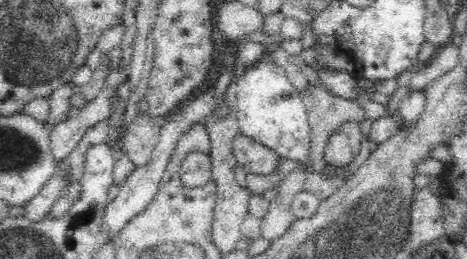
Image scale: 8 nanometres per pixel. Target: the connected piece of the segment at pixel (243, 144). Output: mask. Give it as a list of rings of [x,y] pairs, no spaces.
[[[239,131],[235,136],[233,154],[237,164],[251,174],[271,174],[277,170],[277,154],[270,148],[244,136]]]

